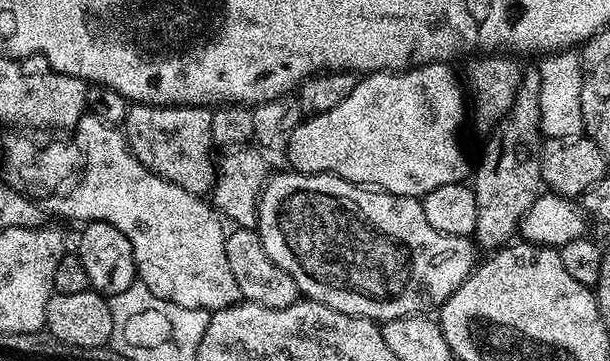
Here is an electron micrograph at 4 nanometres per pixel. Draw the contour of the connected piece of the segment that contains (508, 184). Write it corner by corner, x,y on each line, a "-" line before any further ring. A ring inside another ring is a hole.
527,70
521,78
513,106
488,135
491,137
483,148
483,157
473,168
473,187
479,207
473,240
480,249
504,247
520,231
523,216
541,195
544,137
539,131
540,126
541,74
537,70

